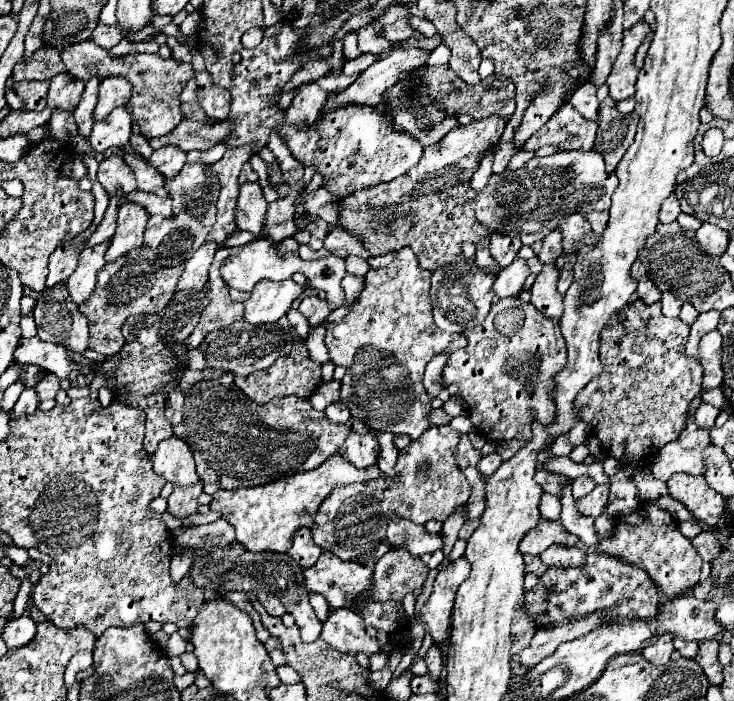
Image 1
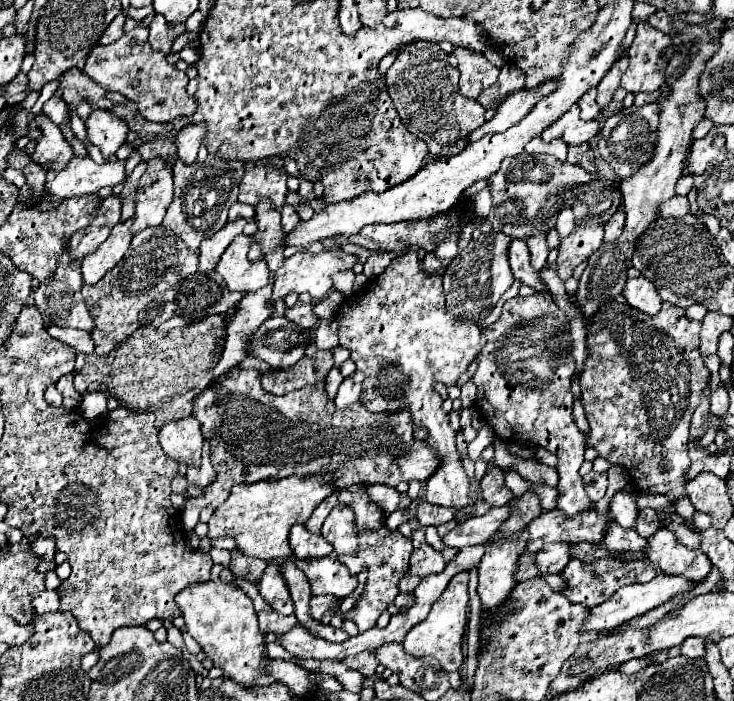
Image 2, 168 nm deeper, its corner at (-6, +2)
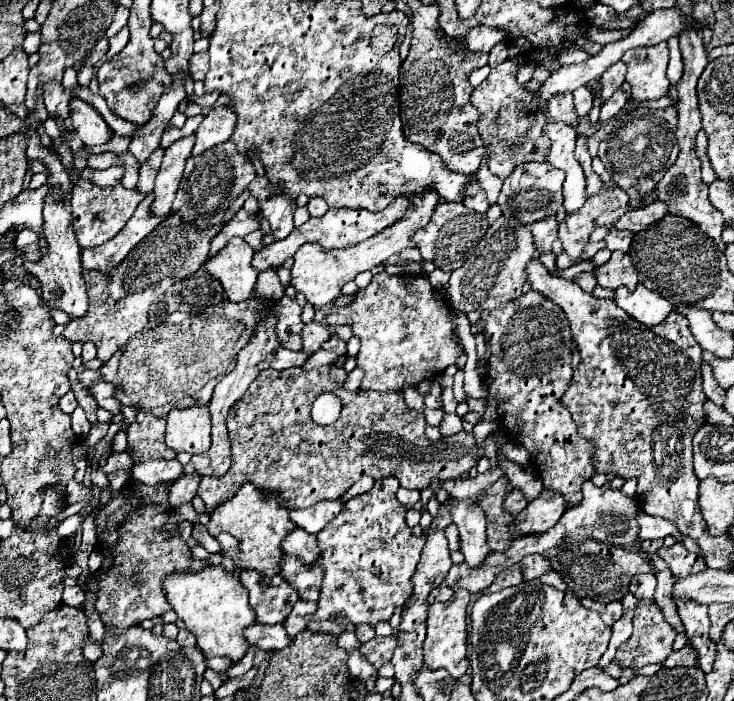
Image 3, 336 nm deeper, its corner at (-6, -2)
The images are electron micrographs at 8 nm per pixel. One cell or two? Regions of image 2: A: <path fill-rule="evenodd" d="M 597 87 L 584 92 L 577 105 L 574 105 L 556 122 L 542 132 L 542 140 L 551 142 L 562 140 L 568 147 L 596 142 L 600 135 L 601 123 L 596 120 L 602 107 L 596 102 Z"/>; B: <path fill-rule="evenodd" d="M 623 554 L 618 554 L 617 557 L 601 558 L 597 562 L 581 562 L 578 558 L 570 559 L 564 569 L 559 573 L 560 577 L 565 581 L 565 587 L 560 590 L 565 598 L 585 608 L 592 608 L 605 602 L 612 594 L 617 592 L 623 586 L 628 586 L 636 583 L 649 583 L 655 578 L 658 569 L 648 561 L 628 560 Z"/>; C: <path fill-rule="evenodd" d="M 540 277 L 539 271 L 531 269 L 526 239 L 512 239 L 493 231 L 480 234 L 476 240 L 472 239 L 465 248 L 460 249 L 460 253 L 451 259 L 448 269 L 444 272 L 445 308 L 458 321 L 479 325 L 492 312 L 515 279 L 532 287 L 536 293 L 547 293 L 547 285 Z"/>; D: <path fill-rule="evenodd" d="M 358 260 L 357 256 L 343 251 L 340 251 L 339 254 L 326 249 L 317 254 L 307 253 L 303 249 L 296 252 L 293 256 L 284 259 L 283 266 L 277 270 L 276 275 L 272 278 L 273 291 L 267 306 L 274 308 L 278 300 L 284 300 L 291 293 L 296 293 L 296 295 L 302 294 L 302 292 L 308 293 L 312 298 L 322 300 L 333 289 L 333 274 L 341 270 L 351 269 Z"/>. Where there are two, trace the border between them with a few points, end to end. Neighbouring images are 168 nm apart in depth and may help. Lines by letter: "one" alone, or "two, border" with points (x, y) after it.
A: two, border (577, 104), (578, 114), (584, 120), (595, 120)
B: one
C: two, border (513, 239), (506, 247), (506, 260), (514, 279)
D: one

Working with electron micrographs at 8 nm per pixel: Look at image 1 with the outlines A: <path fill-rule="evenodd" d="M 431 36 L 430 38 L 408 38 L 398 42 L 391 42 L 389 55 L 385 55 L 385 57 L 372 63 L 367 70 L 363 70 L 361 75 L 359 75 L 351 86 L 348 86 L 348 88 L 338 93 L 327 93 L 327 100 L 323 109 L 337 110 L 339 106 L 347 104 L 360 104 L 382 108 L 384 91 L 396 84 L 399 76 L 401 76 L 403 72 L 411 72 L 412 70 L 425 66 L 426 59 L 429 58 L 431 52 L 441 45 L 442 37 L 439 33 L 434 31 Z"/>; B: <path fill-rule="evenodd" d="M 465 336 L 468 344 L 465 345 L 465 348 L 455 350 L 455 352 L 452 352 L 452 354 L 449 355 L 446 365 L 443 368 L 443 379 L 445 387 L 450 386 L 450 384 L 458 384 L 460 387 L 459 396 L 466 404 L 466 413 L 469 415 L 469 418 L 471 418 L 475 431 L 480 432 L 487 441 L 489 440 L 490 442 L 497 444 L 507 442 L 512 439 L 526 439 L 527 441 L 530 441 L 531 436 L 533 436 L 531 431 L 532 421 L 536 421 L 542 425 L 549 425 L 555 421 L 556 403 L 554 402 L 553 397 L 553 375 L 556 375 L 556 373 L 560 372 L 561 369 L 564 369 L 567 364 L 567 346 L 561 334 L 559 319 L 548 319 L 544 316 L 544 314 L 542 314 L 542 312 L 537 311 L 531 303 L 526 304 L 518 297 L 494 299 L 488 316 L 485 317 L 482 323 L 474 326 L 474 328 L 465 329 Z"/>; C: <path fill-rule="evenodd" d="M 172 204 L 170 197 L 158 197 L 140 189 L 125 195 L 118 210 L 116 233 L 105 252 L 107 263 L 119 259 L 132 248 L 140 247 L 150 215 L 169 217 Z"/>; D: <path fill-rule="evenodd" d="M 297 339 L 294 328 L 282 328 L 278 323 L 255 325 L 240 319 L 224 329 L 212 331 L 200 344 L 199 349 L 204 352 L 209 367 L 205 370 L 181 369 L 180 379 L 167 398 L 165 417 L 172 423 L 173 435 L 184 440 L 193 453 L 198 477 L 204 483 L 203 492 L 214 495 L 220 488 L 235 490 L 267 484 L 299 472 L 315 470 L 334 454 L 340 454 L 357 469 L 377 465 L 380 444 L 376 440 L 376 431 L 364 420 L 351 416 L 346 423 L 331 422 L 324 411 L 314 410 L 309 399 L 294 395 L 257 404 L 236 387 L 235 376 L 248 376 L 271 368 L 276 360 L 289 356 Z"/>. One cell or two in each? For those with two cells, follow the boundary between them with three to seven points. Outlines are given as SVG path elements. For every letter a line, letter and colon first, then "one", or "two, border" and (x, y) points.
A: two, border (391, 49), (412, 46), (430, 52)
B: one
C: two, border (124, 198), (136, 201), (150, 214)
D: two, border (209, 367), (230, 371), (235, 375)

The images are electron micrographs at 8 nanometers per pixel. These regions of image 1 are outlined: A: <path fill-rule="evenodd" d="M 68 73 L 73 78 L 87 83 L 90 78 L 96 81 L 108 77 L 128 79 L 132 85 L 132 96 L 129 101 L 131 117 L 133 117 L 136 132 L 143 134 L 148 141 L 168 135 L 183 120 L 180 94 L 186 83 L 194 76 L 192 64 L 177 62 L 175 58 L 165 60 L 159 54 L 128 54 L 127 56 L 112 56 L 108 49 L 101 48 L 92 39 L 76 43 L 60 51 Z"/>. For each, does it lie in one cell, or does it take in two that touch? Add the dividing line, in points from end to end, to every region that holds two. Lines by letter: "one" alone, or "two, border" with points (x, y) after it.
A: one

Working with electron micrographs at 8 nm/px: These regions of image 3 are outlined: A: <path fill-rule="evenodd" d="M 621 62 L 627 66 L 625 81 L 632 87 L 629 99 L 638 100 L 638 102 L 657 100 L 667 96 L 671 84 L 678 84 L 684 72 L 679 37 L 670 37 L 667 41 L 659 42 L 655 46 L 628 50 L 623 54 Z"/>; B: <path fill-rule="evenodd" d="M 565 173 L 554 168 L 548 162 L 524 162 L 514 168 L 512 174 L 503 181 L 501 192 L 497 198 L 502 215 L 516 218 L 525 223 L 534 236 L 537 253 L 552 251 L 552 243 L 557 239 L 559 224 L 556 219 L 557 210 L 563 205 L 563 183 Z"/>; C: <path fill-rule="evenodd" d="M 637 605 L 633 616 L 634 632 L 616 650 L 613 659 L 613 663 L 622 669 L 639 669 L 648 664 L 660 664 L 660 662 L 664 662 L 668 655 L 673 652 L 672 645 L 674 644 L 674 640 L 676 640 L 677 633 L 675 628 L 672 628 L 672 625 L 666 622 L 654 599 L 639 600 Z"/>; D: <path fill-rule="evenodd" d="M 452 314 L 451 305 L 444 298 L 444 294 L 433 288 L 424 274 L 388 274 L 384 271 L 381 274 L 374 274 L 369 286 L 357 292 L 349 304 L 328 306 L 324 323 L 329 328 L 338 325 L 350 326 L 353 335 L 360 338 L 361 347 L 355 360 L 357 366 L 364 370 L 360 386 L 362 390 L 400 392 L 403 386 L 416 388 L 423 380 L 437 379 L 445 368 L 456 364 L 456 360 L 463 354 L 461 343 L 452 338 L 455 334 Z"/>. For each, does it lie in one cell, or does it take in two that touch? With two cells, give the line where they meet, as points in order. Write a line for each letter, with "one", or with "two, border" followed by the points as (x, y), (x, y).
A: two, border (667, 41), (668, 62), (666, 76), (671, 83)
B: two, border (555, 213), (547, 213), (528, 226)
C: one
D: one

